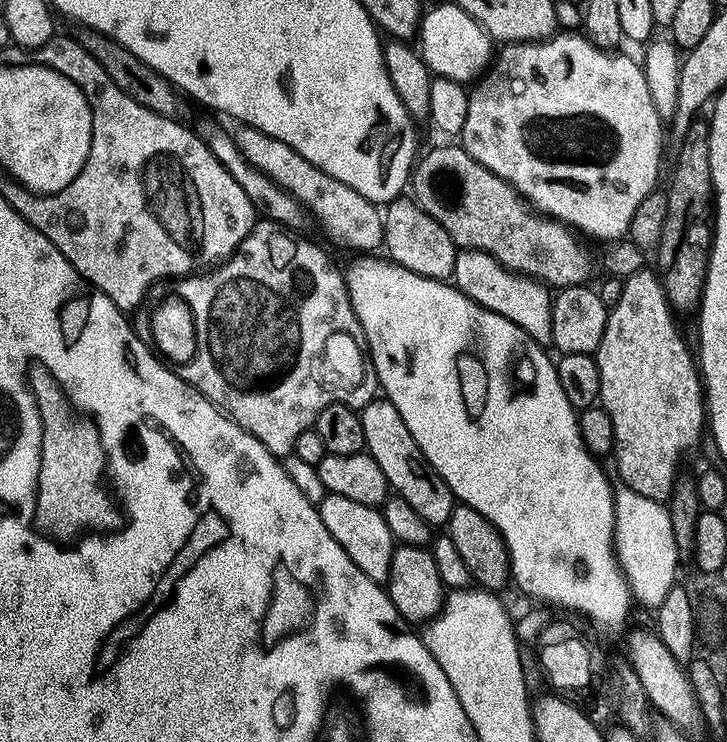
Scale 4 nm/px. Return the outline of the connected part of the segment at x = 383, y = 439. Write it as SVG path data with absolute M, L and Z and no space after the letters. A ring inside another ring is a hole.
M386 398L371 400L365 408L359 409L359 416L365 434L365 449L368 455L378 462L382 474L386 474L389 489L401 496L426 522L433 526L447 525L454 507L454 497L450 486L430 466L430 462L422 454L418 442L414 442L414 434L406 422L402 422L402 414Z

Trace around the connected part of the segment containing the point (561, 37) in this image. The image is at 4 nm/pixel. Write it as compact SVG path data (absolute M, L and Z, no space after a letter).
M561 31L546 40L531 40L525 44L504 44L501 49L494 63L483 73L484 84L477 83L477 88L471 89L466 110L466 126L462 133L462 147L478 162L482 162L486 170L498 174L498 178L514 186L537 212L559 220L561 224L568 225L585 237L593 236L596 240L604 240L603 242L625 239L629 235L631 219L634 218L639 203L657 187L656 179L660 176L660 155L664 152L664 140L666 144L666 128L658 118L658 110L654 110L654 98L650 94L650 86L646 84L643 67L637 61L635 64L628 56L614 56L618 54L613 54L607 48L599 48L579 31Z

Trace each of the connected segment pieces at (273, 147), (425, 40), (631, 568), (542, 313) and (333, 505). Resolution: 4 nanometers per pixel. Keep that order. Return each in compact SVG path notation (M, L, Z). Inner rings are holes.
M240 126L237 129L237 132L234 132L234 139L236 145L240 147L240 151L244 153L246 162L250 162L258 170L262 170L262 174L266 174L274 182L278 182L278 186L282 186L282 190L286 190L296 201L303 204L315 219L317 216L320 219L321 230L334 243L342 244L346 248L357 248L357 253L360 254L375 253L378 250L376 248L380 248L383 245L383 213L373 201L367 200L364 196L360 196L353 188L347 188L342 182L338 182L330 174L323 172L318 166L306 162L306 158L302 158L302 154L298 154L290 146L286 146L286 142L282 142L273 136L268 136L264 132L257 130L257 128Z
M455 2L436 4L423 13L418 33L418 51L436 76L461 82L475 81L489 67L494 56L493 41L477 20L470 18Z
M622 482L612 490L614 498L614 538L612 547L616 550L616 560L627 580L629 589L637 601L640 600L650 610L656 610L677 583L676 546L670 514L661 501L651 500L638 490L632 490Z
M473 248L457 251L452 280L464 296L494 313L502 314L508 321L526 330L526 334L530 334L530 338L540 344L551 345L553 293L540 281L531 280L528 276L517 276L515 272L504 268L492 255Z
M327 493L324 501L319 504L320 517L330 530L334 542L350 554L350 562L366 574L378 585L383 585L390 576L390 562L392 561L392 549L394 541L390 534L390 526L386 526L386 518L380 508L362 506L362 502L354 502L351 498L342 498L342 494Z

